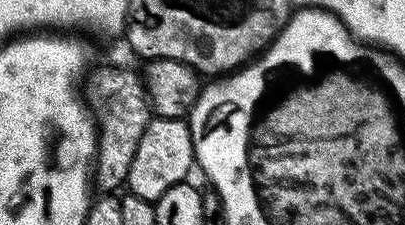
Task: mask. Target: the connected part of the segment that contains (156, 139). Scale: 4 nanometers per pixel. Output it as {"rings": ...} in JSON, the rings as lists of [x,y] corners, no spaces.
{"rings":[[[152,117],[137,146],[132,167],[129,168],[126,185],[138,198],[158,200],[173,184],[188,177],[195,162],[195,145],[191,139],[190,125],[181,118]]]}

